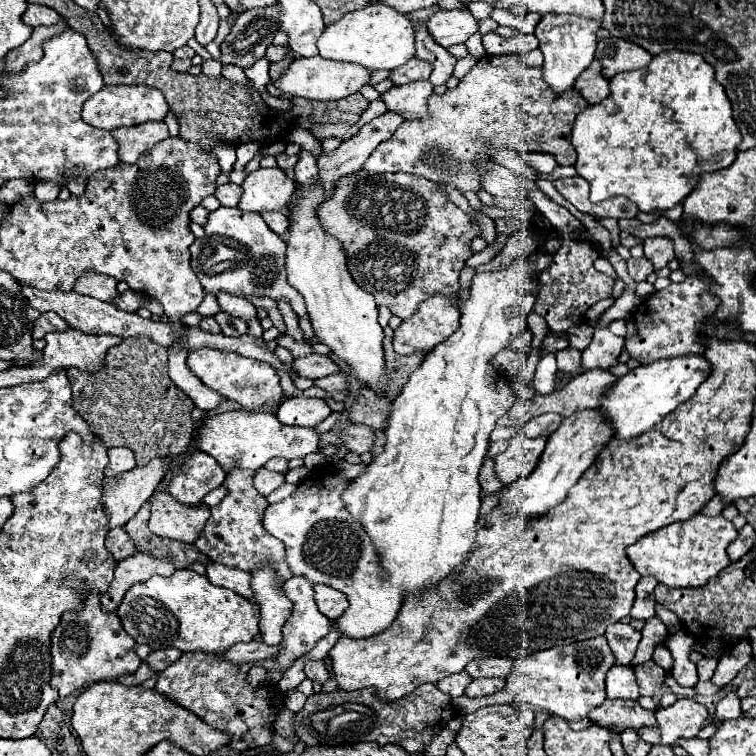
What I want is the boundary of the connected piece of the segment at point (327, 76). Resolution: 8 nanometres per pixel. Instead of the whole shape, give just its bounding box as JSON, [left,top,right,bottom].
[274,56,370,100]

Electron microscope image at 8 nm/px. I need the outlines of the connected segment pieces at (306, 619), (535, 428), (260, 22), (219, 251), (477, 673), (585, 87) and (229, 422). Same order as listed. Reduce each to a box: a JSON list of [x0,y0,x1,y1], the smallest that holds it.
[[264,576,332,684],[522,414,562,438],[220,4,278,70],[190,206,306,316],[466,658,514,678],[574,60,610,104],[196,412,318,474]]

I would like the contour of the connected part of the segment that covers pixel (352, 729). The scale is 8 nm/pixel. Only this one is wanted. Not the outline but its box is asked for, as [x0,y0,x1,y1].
[294,684,456,752]

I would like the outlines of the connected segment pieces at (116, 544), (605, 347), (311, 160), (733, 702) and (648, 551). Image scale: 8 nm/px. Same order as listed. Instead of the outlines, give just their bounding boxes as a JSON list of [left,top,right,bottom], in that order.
[[106,528,136,562],[582,328,624,370],[294,150,318,186],[714,692,742,720],[626,514,738,588]]

